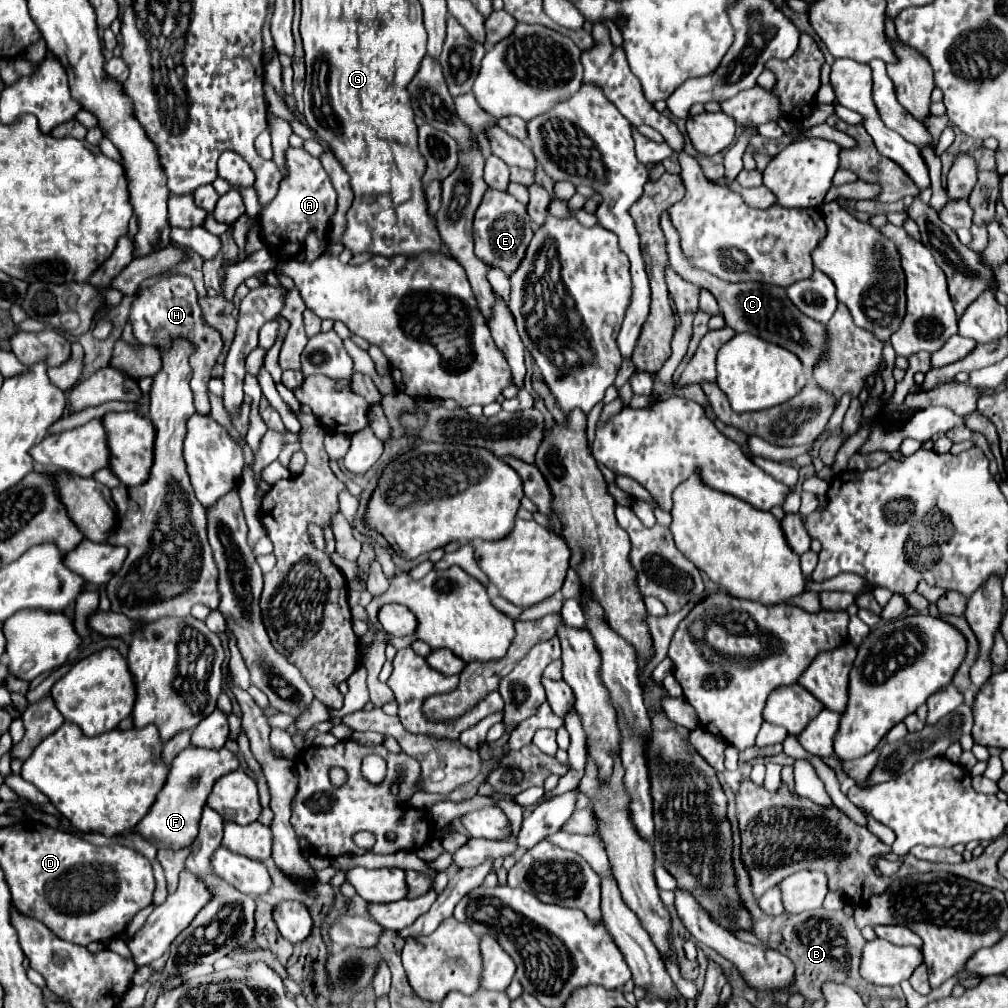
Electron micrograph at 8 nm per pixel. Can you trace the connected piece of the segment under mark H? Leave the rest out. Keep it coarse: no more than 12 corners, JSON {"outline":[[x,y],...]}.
{"outline":[[163,274],[141,288],[129,320],[141,344],[195,344],[191,390],[209,416],[207,382],[223,352],[201,322],[193,280]]}

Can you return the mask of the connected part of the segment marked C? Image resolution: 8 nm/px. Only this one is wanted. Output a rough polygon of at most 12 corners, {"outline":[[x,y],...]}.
{"outline":[[667,210],[673,270],[717,298],[729,328],[785,346],[813,370],[825,330],[785,288],[723,282],[681,250]]}

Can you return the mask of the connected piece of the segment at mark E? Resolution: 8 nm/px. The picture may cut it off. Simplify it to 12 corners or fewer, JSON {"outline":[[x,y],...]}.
{"outline":[[489,188],[475,212],[477,258],[511,276],[533,238],[527,208]]}

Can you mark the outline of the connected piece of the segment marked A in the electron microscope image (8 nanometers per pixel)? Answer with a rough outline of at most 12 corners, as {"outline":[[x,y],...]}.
{"outline":[[289,148],[289,176],[261,210],[269,250],[291,258],[325,238],[337,192],[321,160]]}

